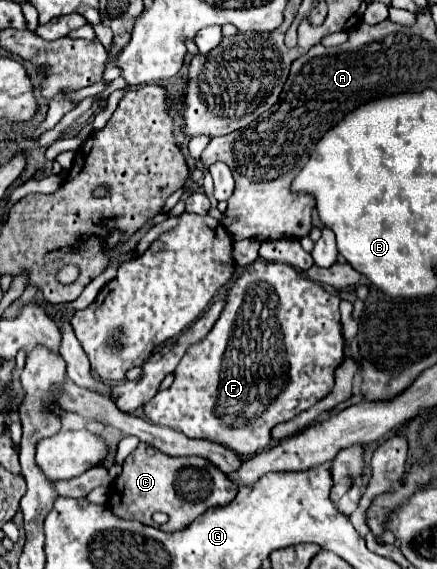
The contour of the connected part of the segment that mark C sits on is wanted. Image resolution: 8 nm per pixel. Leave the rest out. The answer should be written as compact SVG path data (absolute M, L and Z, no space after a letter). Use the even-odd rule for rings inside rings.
M138 443L138 447L126 457L124 471L112 483L110 509L130 521L140 521L144 525L158 527L162 531L182 531L196 517L200 517L210 507L220 507L230 503L238 493L238 485L228 479L218 467L214 467L204 457L172 457L148 443ZM164 511L170 521L158 525L152 521L152 513Z

